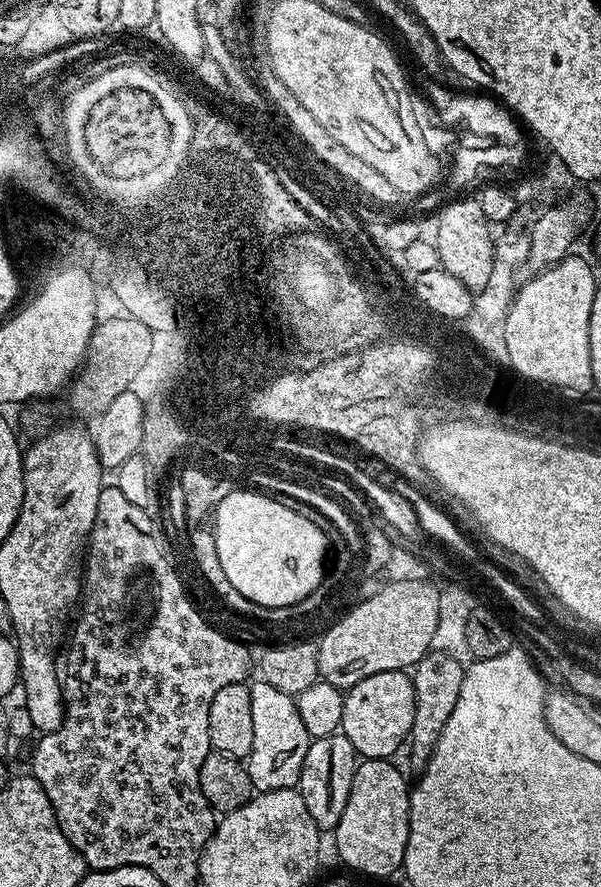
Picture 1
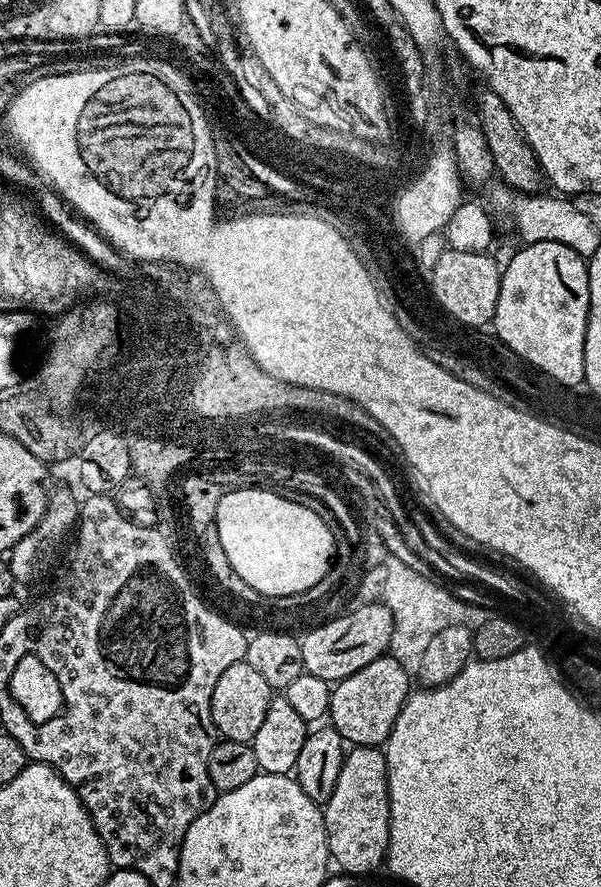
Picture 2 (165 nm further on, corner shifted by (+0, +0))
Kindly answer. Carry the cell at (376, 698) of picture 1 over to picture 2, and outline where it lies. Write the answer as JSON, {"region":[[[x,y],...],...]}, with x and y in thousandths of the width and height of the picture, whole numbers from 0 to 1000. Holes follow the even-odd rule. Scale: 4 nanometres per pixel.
{"region":[[[649,737],[622,742],[616,751],[602,751],[572,767],[557,768],[546,797],[551,820],[581,840],[624,843],[644,835],[649,823],[669,800],[682,779],[682,760]]]}

